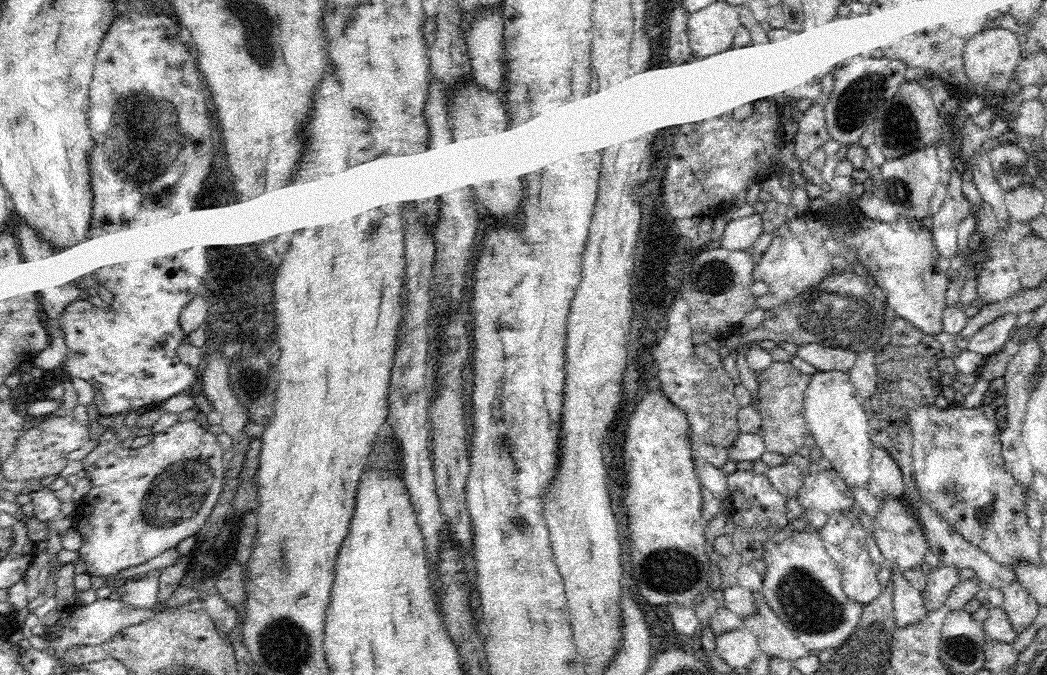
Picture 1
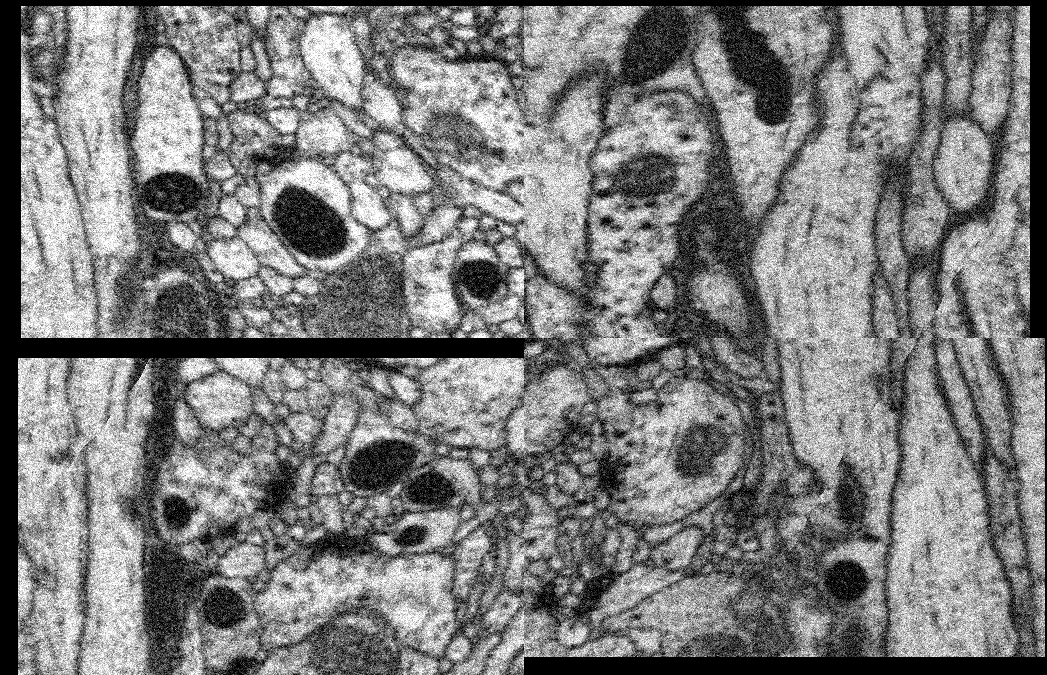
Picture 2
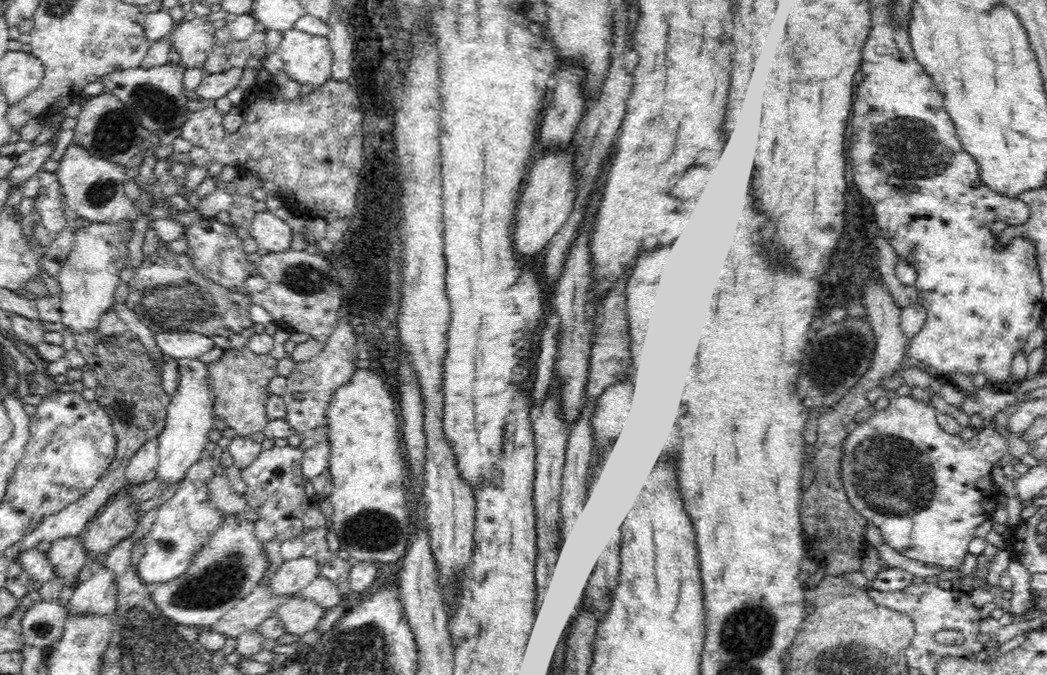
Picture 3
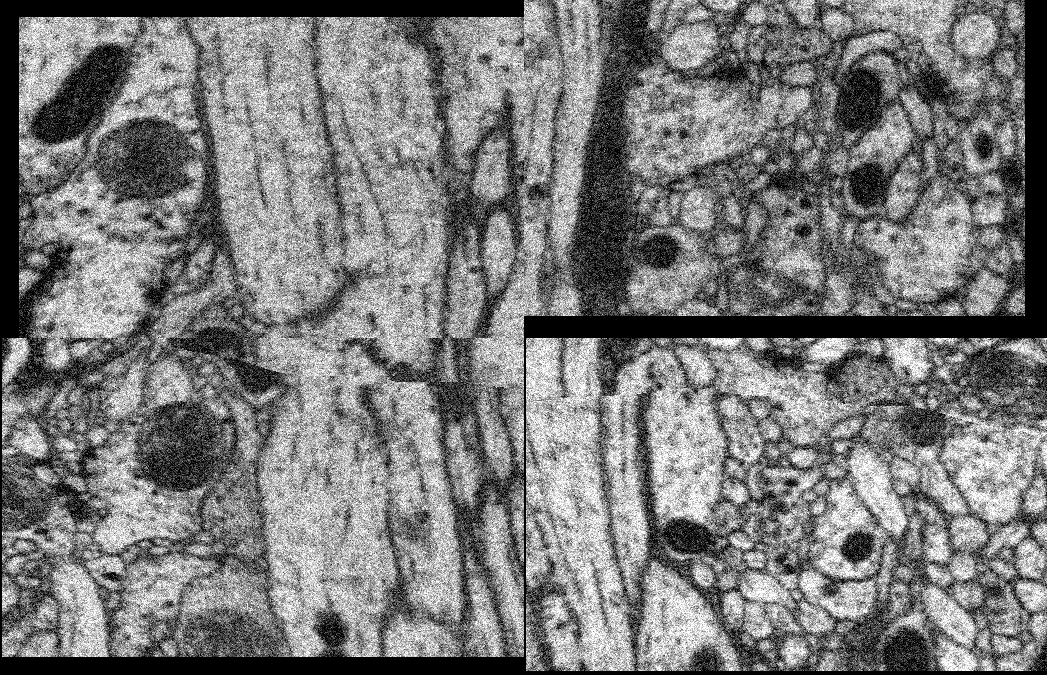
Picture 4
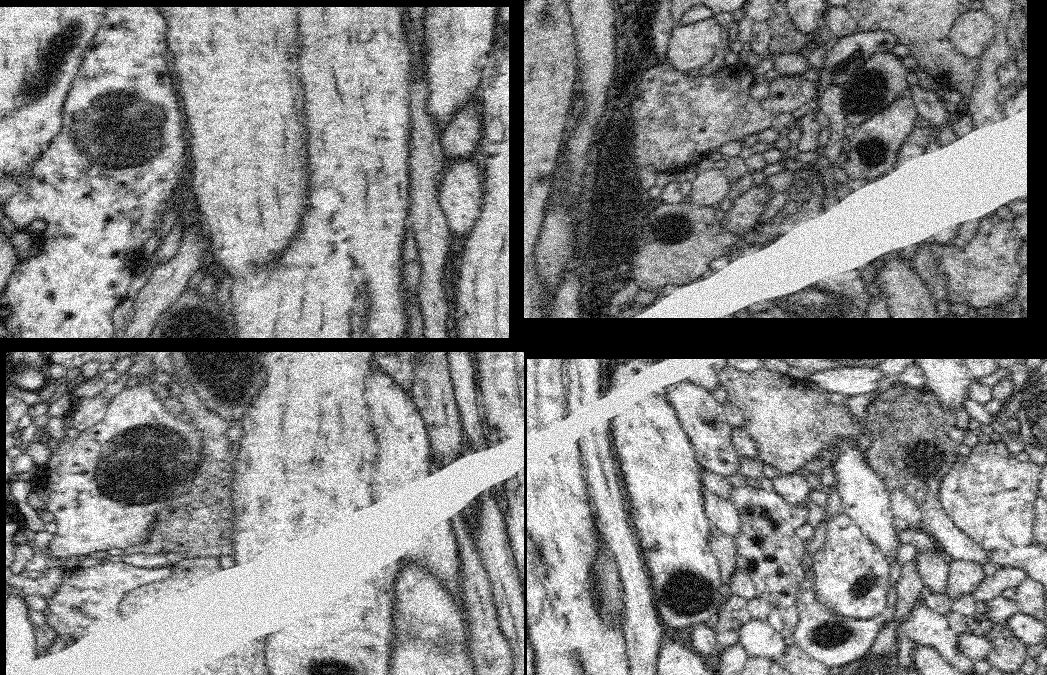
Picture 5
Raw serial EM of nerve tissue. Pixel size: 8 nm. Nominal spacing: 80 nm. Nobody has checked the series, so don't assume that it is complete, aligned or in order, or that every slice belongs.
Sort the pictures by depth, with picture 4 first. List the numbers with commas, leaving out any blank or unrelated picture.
4, 5, 3, 1, 2

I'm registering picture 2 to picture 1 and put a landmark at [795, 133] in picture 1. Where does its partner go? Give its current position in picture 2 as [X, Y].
[306, 477]

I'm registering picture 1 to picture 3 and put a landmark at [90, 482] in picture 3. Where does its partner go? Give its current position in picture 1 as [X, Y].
[938, 500]

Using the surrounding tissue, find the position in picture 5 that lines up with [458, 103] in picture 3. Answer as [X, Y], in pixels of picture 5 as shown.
[551, 90]

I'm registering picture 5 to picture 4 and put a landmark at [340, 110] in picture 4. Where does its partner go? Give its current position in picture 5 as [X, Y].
[317, 99]

